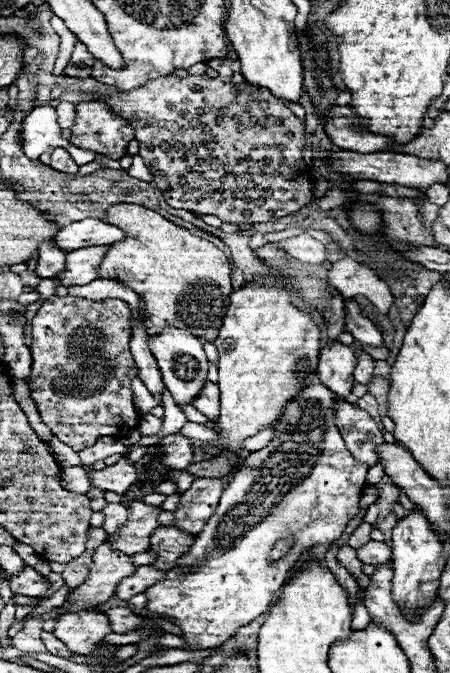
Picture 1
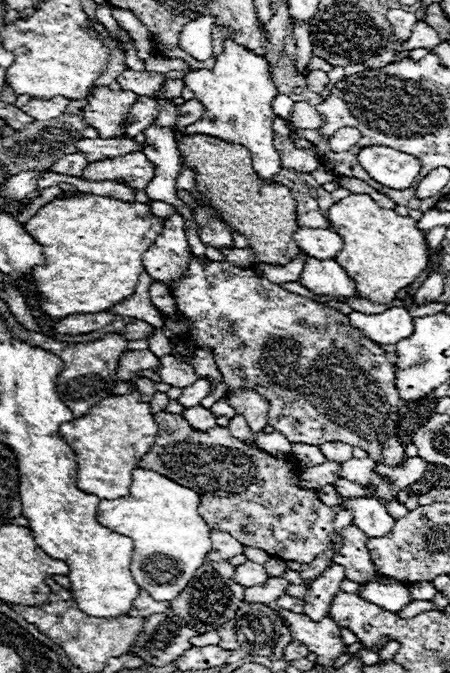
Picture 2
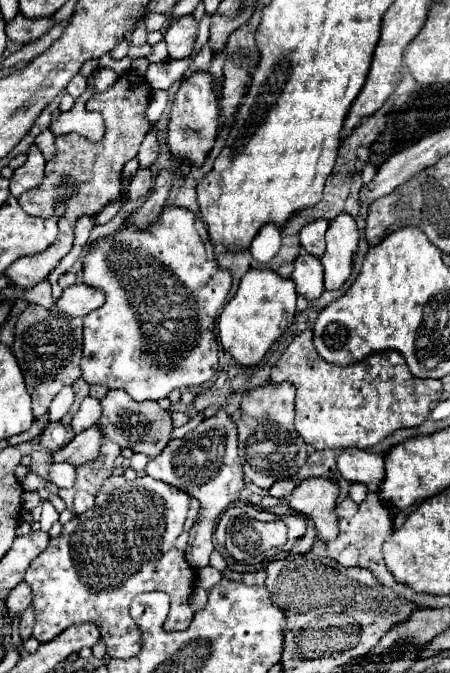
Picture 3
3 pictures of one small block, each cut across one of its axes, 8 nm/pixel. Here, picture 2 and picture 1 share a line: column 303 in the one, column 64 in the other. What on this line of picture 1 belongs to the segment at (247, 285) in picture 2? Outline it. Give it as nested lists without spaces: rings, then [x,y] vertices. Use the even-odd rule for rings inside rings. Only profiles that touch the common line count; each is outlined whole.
[[[52,296],[42,304],[32,320],[32,376],[28,378],[32,400],[36,400],[38,412],[54,436],[76,452],[94,446],[102,436],[122,438],[136,430],[140,422],[140,412],[134,406],[130,386],[138,376],[134,358],[130,354],[130,316],[130,306],[118,298],[94,302],[76,296]]]

